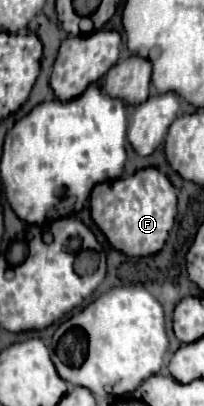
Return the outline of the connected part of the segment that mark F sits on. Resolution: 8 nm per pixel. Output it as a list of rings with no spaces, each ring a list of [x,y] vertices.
[[[146,167],[130,177],[98,183],[90,195],[90,213],[94,223],[106,235],[114,249],[130,257],[158,253],[176,219],[176,189],[156,167]]]

